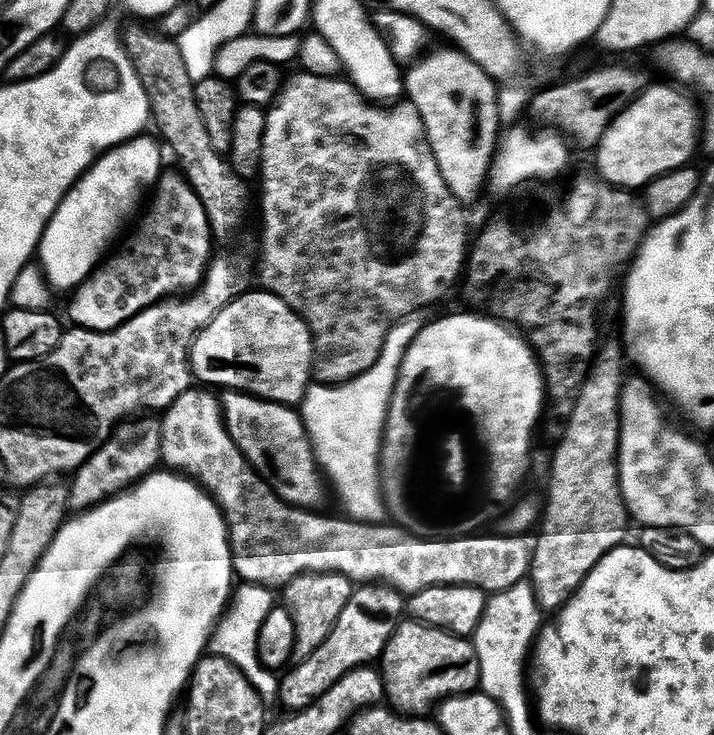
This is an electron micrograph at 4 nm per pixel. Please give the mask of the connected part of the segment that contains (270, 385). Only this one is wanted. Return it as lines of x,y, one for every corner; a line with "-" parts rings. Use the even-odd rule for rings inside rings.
259,290
235,297
209,324
203,328
192,343
190,363
192,375
201,385
212,390
231,390
250,396
259,396
262,400
271,400
273,404
296,406
304,399
314,380
314,349
312,331
308,323
292,308
282,302
273,292

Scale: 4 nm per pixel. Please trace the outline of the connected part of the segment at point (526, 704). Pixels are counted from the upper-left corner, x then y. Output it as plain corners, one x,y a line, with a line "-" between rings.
521,582
510,586
510,590
502,590
489,595
486,610
476,627
474,643
476,645
476,653
480,659
480,682
478,688
483,695
500,704
500,709
504,711
505,716
510,712
524,712
530,716
533,715
534,708
530,703
530,688
526,683
526,676
524,680
523,664
527,656
529,659
536,637
540,634
542,627
540,615
542,615
542,609
538,601
536,601
536,591
533,590
531,583

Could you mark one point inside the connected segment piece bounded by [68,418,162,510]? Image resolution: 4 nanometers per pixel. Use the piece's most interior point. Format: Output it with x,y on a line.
127,458

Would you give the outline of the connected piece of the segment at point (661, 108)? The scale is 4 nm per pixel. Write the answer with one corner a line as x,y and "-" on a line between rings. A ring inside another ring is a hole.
645,87
644,91
612,120
600,143
594,149
596,164
600,167
598,176
603,183
611,184
613,188
625,190
647,189
651,180
657,180
667,172
673,172
685,167
688,160
698,152
698,108
680,92
672,88

